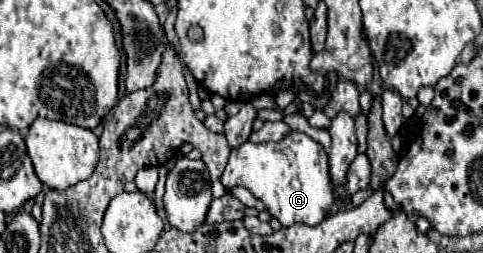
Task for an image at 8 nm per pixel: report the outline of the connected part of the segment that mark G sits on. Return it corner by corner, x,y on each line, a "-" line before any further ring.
291,130
287,138
275,144
245,142
243,146
231,150
221,182
227,192
235,186
247,188
285,228
299,222
307,226
323,222
329,206
335,202
333,182
329,176
329,160
323,146
295,130

